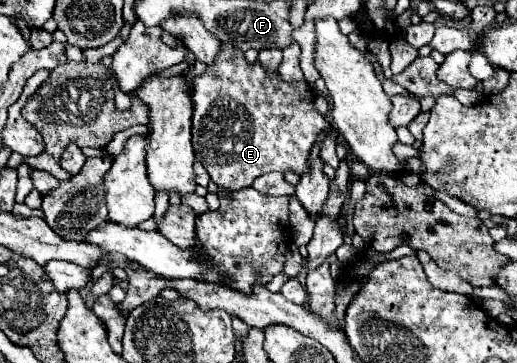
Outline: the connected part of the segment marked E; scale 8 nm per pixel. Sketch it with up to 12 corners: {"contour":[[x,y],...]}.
{"contour":[[222,47],[194,79],[192,145],[212,181],[242,189],[306,171],[326,119]]}

